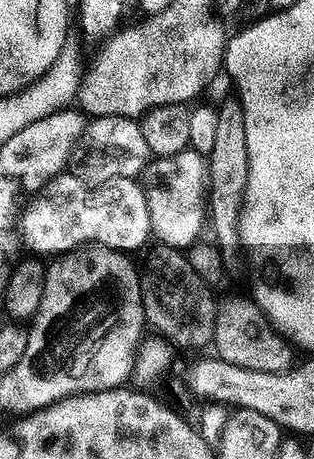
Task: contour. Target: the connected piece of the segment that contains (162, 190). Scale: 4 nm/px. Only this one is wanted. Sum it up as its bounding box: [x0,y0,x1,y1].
[145,149,209,249]

